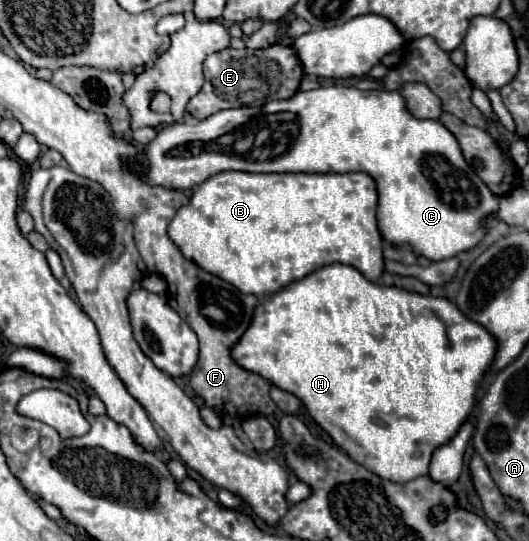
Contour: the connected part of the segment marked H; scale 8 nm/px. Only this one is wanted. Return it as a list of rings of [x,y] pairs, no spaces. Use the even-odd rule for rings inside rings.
[[[332,263],[322,269],[316,269],[314,273],[306,275],[300,281],[290,283],[288,287],[284,287],[282,291],[274,293],[264,303],[260,303],[260,307],[256,307],[252,327],[248,327],[248,331],[244,333],[244,339],[240,339],[240,343],[236,343],[236,347],[232,349],[232,357],[246,371],[256,371],[256,373],[264,375],[264,379],[272,381],[276,387],[294,393],[306,405],[310,417],[334,439],[334,443],[340,449],[344,449],[350,455],[352,461],[368,467],[372,473],[380,475],[382,479],[388,479],[394,483],[406,483],[406,481],[412,481],[412,479],[428,473],[432,453],[438,447],[446,445],[458,433],[462,423],[470,417],[482,377],[490,369],[490,365],[496,357],[496,339],[490,331],[486,331],[478,323],[472,323],[456,307],[456,303],[448,297],[410,293],[400,287],[384,287],[384,285],[368,281],[358,269],[354,269],[350,265]],[[416,451],[420,451],[422,455],[414,457]]]

